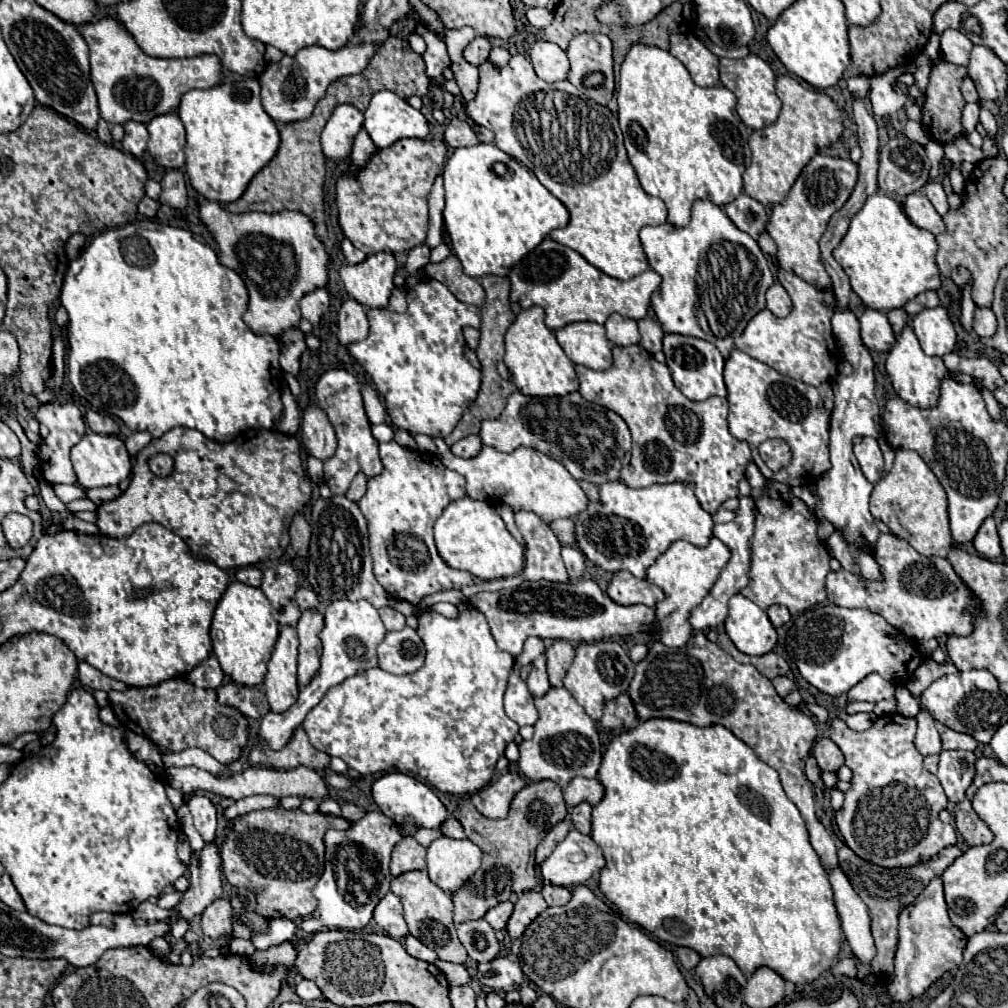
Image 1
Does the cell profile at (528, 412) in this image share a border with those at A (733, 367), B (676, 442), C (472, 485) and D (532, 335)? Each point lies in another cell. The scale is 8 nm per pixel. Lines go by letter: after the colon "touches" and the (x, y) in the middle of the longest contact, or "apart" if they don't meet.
A: apart
B: touches (624, 422)
C: touches (538, 452)
D: touches (546, 396)

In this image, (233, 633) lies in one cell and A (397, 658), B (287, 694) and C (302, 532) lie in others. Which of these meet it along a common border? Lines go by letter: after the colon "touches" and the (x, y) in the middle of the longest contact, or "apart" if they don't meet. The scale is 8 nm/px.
A: apart
B: touches (270, 655)
C: apart

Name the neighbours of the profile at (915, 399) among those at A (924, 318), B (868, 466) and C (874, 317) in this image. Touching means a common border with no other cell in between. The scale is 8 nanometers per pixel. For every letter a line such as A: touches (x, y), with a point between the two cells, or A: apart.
A: touches (920, 345)
B: apart
C: touches (893, 344)

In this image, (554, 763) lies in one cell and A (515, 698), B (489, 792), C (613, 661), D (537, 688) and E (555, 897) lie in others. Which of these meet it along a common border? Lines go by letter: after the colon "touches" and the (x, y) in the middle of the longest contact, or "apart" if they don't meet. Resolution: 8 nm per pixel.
A: touches (536, 710)
B: touches (524, 776)
C: touches (579, 704)
D: touches (542, 696)
E: apart

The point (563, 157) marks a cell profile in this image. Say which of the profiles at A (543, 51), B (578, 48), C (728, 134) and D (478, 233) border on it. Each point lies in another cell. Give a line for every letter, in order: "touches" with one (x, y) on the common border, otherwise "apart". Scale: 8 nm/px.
A: touches (540, 77)
B: touches (584, 95)
C: touches (635, 172)
D: touches (540, 184)

